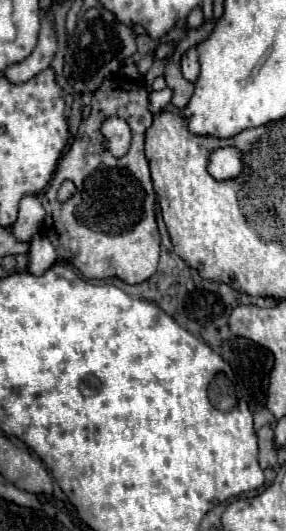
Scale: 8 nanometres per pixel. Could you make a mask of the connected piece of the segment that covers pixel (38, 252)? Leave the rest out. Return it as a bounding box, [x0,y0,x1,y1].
[29,236,57,276]

